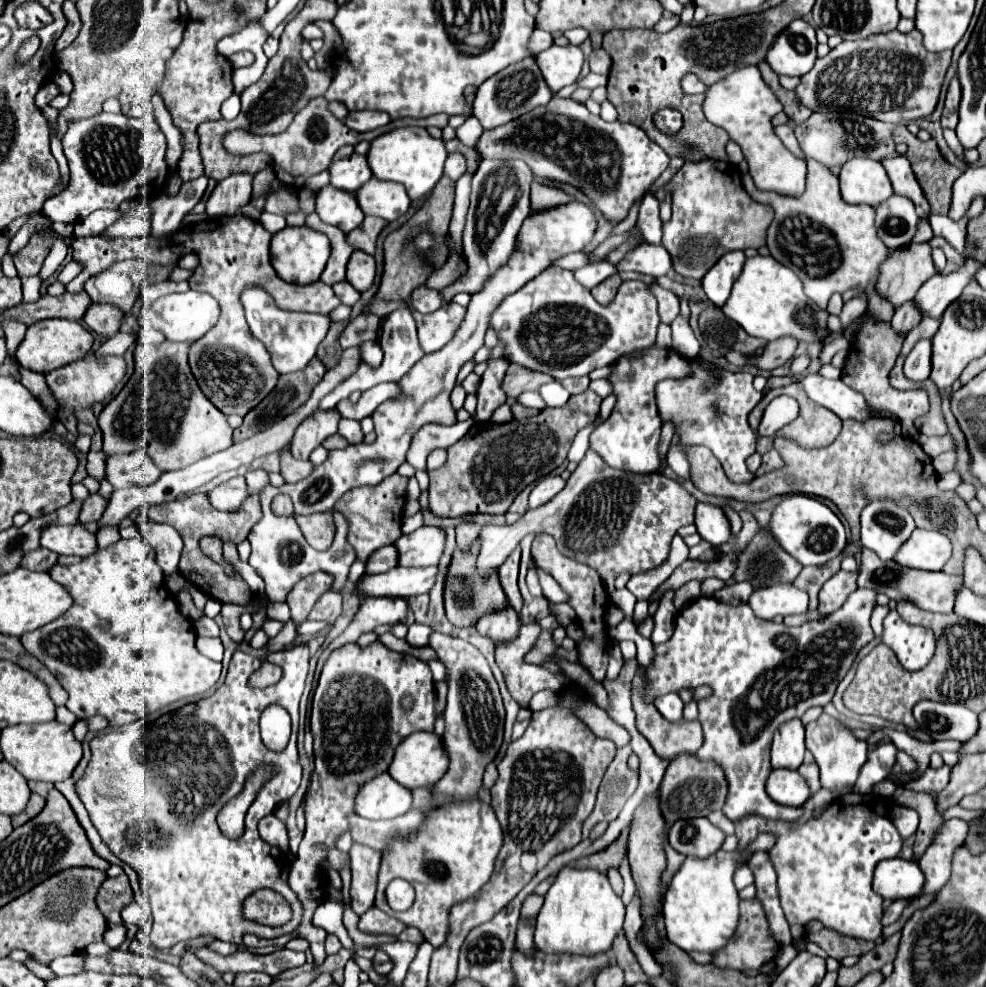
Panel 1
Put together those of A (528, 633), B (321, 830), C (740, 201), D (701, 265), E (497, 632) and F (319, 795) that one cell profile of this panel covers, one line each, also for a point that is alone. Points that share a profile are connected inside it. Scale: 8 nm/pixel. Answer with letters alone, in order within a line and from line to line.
A
B F
C D
E

